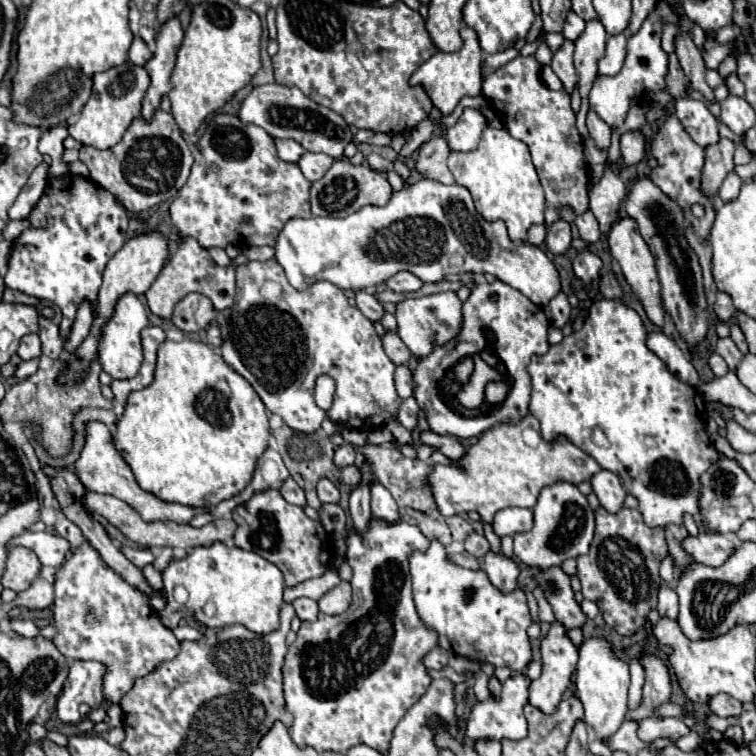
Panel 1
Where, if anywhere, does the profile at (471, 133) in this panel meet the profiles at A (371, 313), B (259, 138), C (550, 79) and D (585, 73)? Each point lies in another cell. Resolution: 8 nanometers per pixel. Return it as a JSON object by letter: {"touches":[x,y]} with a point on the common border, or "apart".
{"A":"apart","B":"apart","C":"apart","D":"apart"}

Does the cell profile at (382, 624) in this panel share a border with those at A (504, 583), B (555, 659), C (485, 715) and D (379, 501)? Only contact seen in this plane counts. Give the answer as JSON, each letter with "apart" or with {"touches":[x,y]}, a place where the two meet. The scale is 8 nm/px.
{"A":"apart","B":"apart","C":"apart","D":{"touches":[384,521]}}

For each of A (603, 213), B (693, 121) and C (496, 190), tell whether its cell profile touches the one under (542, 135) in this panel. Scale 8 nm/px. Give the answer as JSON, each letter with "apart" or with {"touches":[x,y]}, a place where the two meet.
{"A":{"touches":[588,199]},"B":"apart","C":{"touches":[534,167]}}

